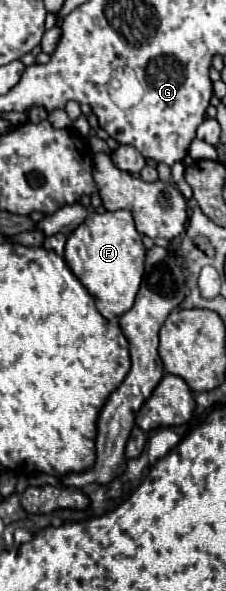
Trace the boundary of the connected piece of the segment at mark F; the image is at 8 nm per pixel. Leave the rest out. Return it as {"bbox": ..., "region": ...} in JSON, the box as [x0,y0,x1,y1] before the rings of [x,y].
{"bbox":[65,210,145,320],"region":[[[115,210],[93,214],[83,224],[77,226],[73,234],[69,234],[65,244],[65,262],[81,282],[89,294],[103,304],[97,304],[97,310],[107,318],[113,320],[125,314],[135,300],[144,276],[145,246],[141,234],[135,230],[133,216],[129,210]]]}

